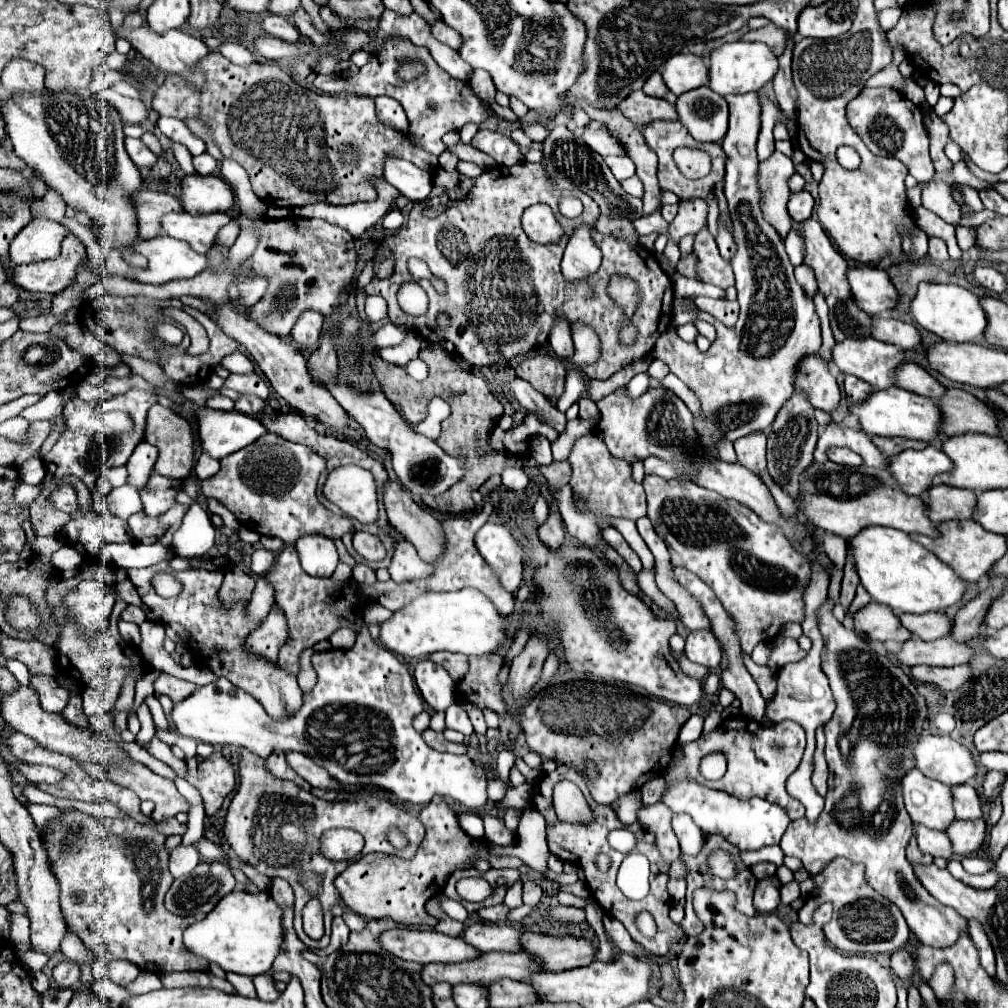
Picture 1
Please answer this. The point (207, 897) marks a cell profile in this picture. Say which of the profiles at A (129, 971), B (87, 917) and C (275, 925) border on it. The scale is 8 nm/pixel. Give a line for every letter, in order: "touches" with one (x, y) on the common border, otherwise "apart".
A: apart
B: touches (166, 907)
C: touches (220, 899)

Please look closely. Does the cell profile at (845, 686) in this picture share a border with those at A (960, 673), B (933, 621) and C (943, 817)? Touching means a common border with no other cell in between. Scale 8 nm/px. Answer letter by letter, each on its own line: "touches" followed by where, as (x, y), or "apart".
A: touches (913, 678)
B: apart
C: touches (903, 798)

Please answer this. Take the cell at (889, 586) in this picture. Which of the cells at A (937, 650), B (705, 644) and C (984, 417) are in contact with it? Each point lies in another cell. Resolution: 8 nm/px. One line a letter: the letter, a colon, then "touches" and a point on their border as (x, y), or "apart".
A: apart
B: apart
C: apart

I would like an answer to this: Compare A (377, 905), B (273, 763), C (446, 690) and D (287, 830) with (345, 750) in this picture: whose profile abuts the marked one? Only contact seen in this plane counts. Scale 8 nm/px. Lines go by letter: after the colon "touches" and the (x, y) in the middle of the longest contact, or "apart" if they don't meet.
A: touches (434, 797)
B: touches (273, 752)
C: touches (417, 687)
D: touches (250, 752)

